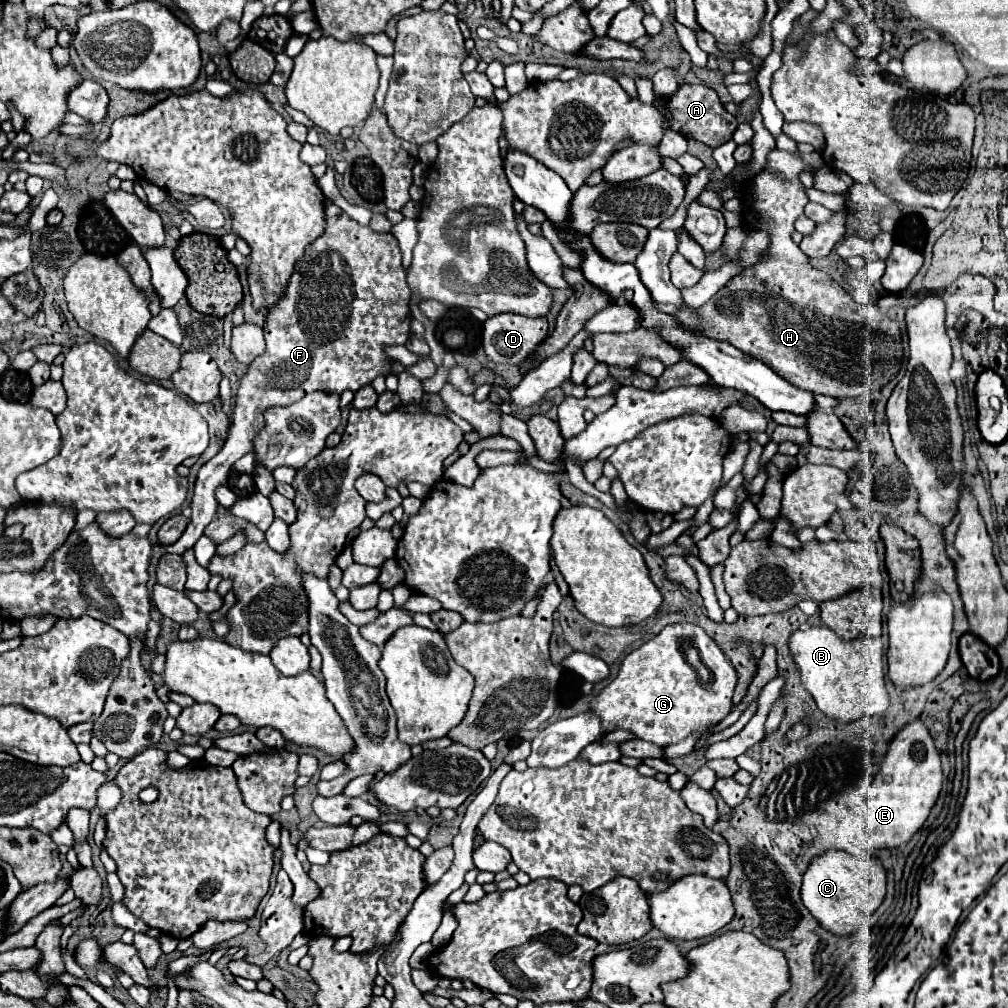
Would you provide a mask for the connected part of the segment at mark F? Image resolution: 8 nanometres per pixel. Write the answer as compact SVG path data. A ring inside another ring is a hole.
M328 204L324 208L324 214L326 214L326 230L322 238L306 246L306 254L302 260L298 260L298 266L294 268L294 274L286 284L286 290L282 290L280 300L266 314L266 324L264 324L266 350L248 366L248 372L240 382L236 406L234 406L234 422L230 426L226 444L198 472L194 484L194 498L190 504L192 506L190 524L174 544L164 548L164 552L184 554L198 542L204 528L212 522L218 510L218 502L214 498L216 488L226 482L232 464L244 454L252 452L252 438L262 430L264 410L268 406L288 406L302 400L304 394L316 390L330 392L330 394L342 394L344 390L356 392L362 386L372 384L376 376L388 376L392 370L392 360L384 352L384 348L394 344L404 346L406 340L410 338L410 324L412 324L412 314L408 308L410 288L406 286L406 272L402 268L398 240L390 232L380 234L374 232L370 226L360 226L356 220L348 218L348 214L334 204Z

